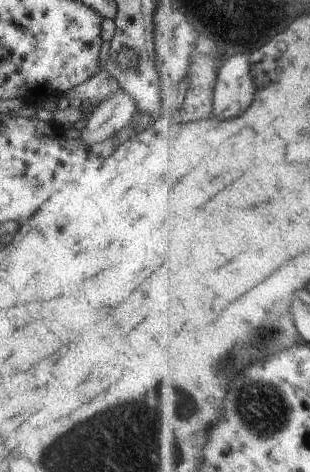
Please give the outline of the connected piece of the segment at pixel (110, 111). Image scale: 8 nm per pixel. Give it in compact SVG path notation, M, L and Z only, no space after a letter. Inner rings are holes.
M121 90L94 105L96 107L89 114L78 137L86 147L95 146L106 138L113 137L128 124L136 111L133 99Z

